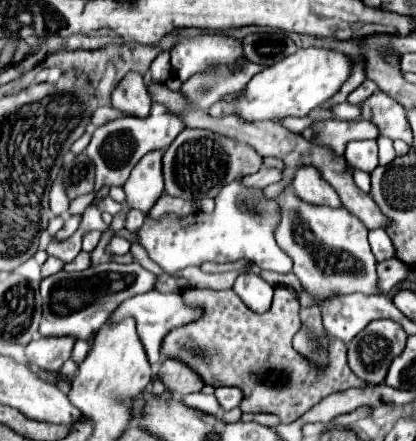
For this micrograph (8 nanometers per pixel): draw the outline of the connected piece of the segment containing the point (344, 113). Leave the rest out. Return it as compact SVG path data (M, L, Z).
M342 102L342 104L336 104L332 106L332 114L334 118L340 118L340 120L358 120L360 114L358 114L358 106L352 106L348 102Z

